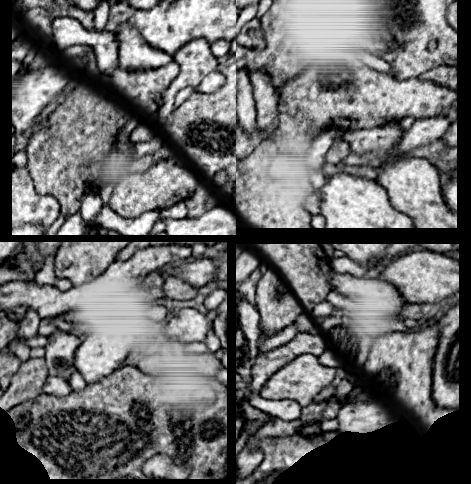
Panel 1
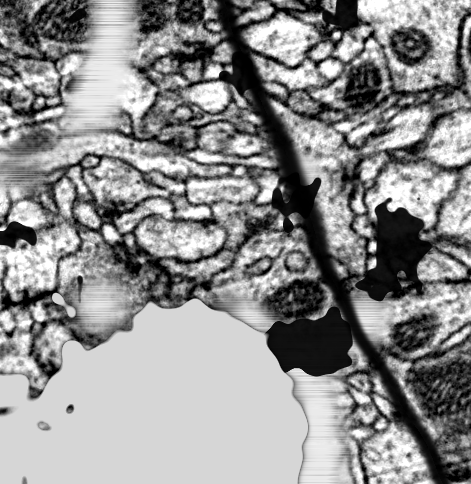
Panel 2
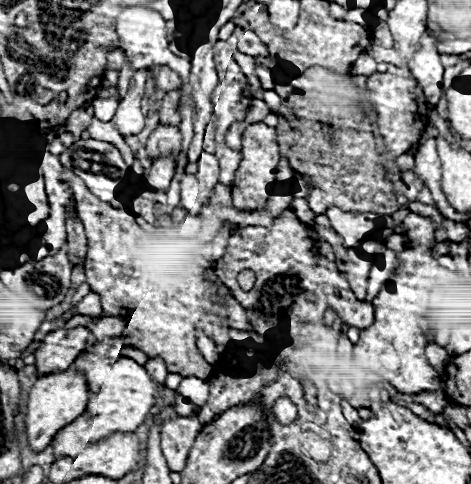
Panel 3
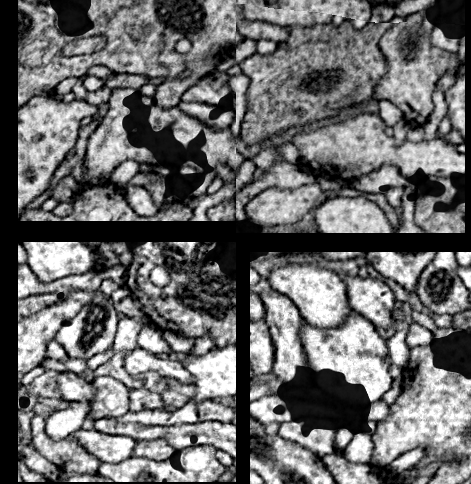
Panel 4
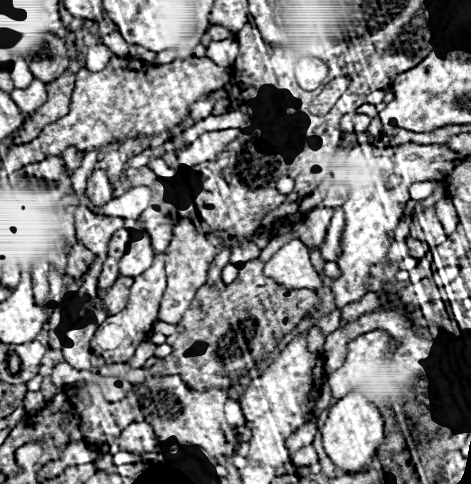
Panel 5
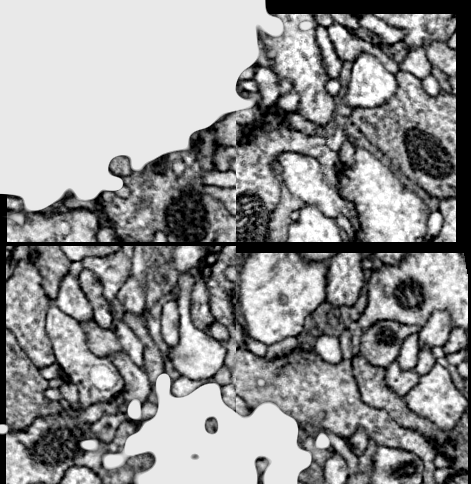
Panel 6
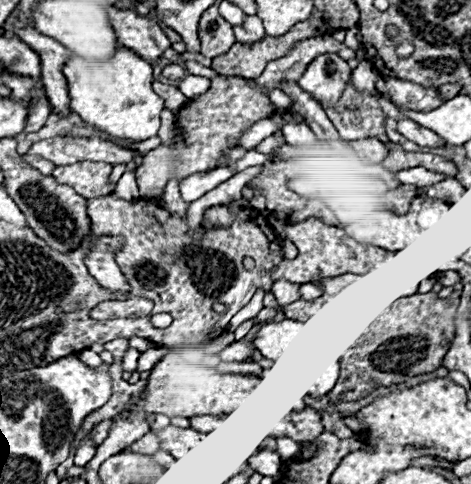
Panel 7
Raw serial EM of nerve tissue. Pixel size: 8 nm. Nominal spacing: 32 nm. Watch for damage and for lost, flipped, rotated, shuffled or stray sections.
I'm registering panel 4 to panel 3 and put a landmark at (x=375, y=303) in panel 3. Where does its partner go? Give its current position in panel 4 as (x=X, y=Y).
(x=177, y=112)

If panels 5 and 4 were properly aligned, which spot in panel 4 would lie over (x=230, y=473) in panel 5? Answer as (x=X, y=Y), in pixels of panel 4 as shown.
(x=443, y=134)

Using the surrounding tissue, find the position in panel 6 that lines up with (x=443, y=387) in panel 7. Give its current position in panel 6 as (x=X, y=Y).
(x=420, y=210)

